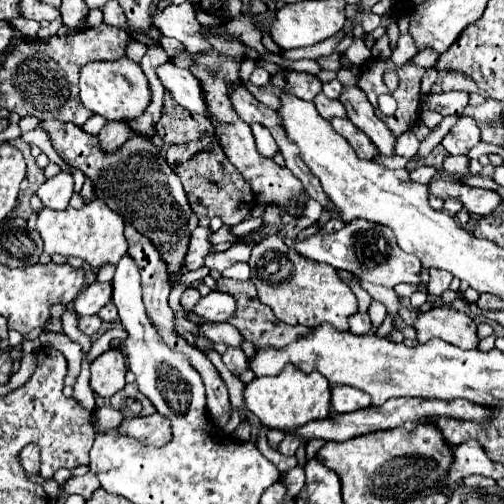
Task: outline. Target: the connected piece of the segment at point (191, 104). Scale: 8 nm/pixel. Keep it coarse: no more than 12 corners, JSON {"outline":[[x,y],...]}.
{"outline":[[167,61],[157,77],[179,105],[207,115],[201,85]]}

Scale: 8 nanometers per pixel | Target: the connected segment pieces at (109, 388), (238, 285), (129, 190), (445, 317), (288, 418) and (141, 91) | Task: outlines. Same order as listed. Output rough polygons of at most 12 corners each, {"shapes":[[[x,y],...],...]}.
{"shapes":[[[109,349],[93,361],[89,387],[109,399],[125,387],[125,357]],[[217,279],[235,297],[227,319],[255,347],[285,347],[309,327],[277,321],[253,281]],[[73,123],[39,125],[95,195],[179,275],[189,209],[151,139],[107,155]],[[451,305],[419,313],[417,343],[443,339],[461,349],[479,343],[477,323]],[[283,369],[245,385],[245,405],[269,429],[329,415],[321,373]],[[127,57],[81,69],[81,103],[109,121],[143,115],[149,81]]]}

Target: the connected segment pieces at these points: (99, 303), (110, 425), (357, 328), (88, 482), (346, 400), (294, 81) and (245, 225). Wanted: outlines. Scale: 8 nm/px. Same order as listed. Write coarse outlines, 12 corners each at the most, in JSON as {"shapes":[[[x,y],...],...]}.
{"shapes":[[[95,281],[73,301],[79,317],[109,303],[111,283]],[[113,407],[97,409],[97,427],[101,431],[115,429],[123,417]],[[369,313],[349,317],[349,331],[365,335],[373,329]],[[93,473],[69,477],[61,485],[65,493],[89,499],[99,489]],[[345,385],[331,387],[337,413],[351,413],[371,405],[369,395]],[[291,71],[287,91],[293,97],[311,101],[321,93],[315,75]],[[249,217],[232,226],[236,236],[244,236],[258,230],[263,224],[261,217]]]}

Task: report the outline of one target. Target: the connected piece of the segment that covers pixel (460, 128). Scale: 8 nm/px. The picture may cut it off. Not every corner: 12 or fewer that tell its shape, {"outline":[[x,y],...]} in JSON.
{"outline":[[459,115],[441,145],[449,155],[465,155],[479,141],[475,119]]}

